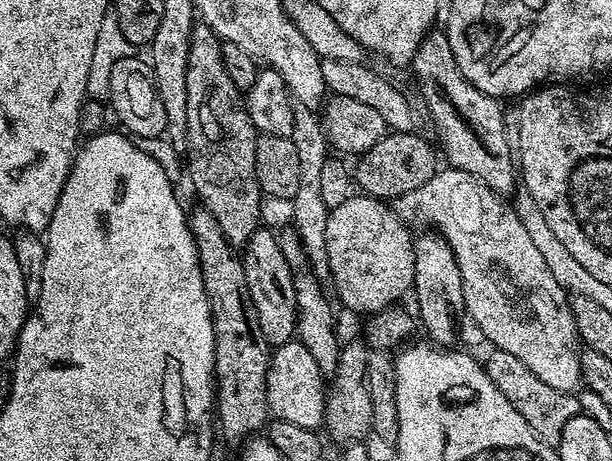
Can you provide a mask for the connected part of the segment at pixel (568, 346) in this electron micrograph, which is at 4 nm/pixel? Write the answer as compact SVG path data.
M449 166L435 172L424 186L415 192L399 196L392 207L402 219L403 224L426 224L427 229L442 236L448 246L452 246L452 254L456 256L456 266L460 266L462 285L464 286L465 315L472 322L477 322L480 330L488 334L495 348L508 350L540 378L540 382L548 382L548 386L556 386L561 392L577 393L583 387L580 370L580 341L576 322L572 318L568 292L563 289L544 262L543 255L536 250L531 237L524 230L515 209L506 204L499 193L481 184L475 176Z

